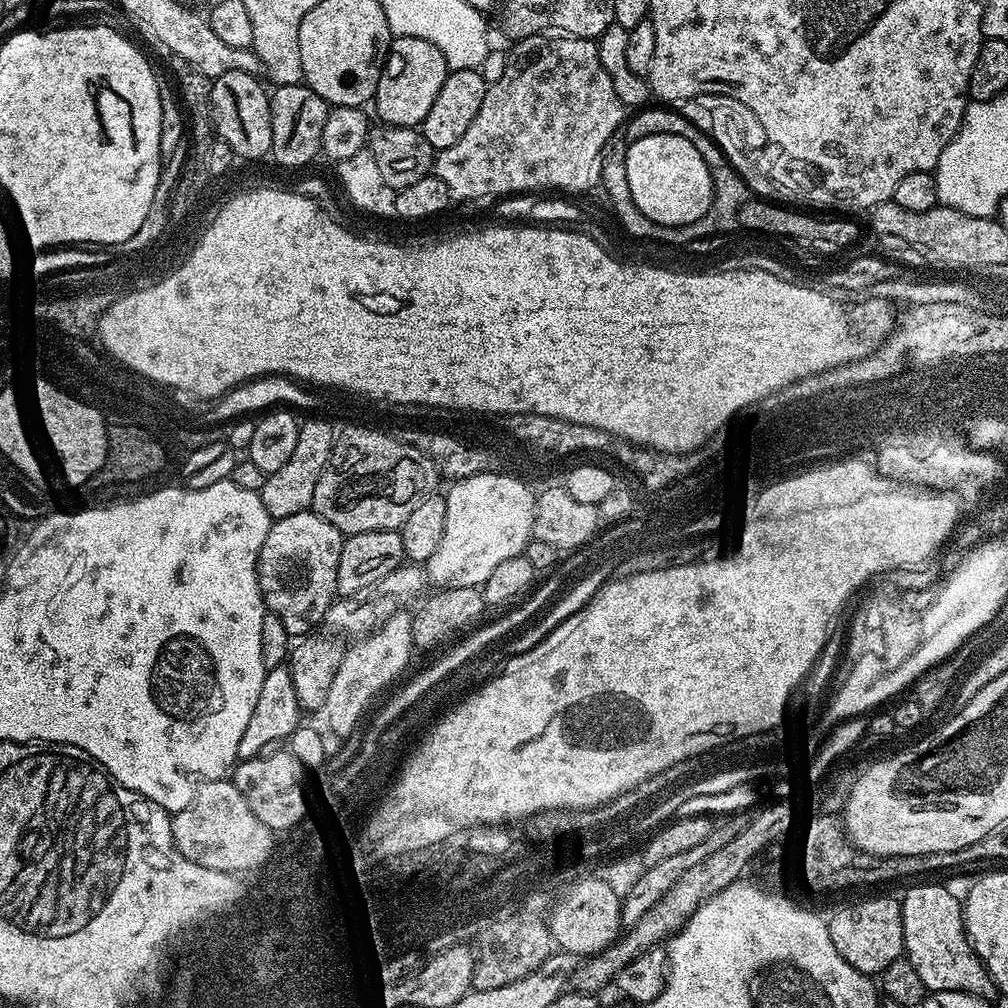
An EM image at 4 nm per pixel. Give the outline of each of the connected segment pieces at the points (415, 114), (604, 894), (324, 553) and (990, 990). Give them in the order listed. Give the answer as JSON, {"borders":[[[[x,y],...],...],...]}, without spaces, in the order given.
{"borders":[[[[395,37],[390,45],[388,59],[384,62],[384,71],[380,73],[374,97],[376,112],[384,119],[381,121],[394,128],[416,128],[423,125],[449,71],[442,50],[426,42],[426,38]]],[[[589,875],[572,894],[551,910],[551,932],[557,949],[573,952],[577,958],[591,958],[607,951],[622,936],[620,905],[622,897],[599,875]]],[[[311,510],[273,523],[260,551],[260,589],[265,609],[282,618],[289,637],[307,637],[325,623],[328,609],[338,596],[338,558],[343,545],[342,533]]],[[[920,884],[902,896],[900,905],[904,926],[906,959],[918,970],[928,992],[972,992],[976,996],[992,998],[997,995],[988,967],[972,948],[968,931],[964,928],[961,897],[955,896],[940,884]]]]}

